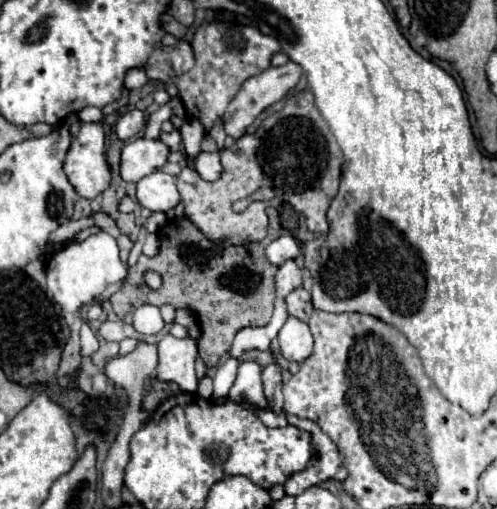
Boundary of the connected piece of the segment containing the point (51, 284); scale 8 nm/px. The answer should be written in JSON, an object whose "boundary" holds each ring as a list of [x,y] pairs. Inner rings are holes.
{"boundary":[[[98,232],[82,242],[68,242],[62,250],[56,250],[46,260],[48,292],[60,306],[60,312],[78,315],[84,304],[98,298],[108,284],[120,282],[128,274],[128,266],[120,262],[118,244],[108,232]]]}

